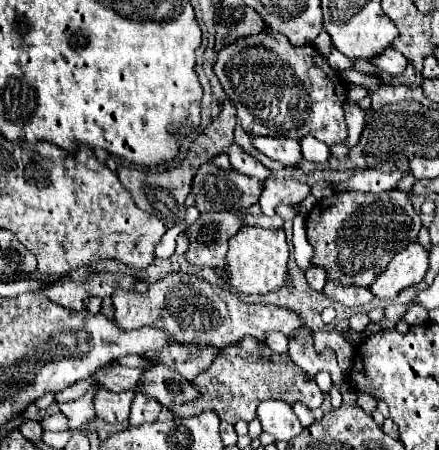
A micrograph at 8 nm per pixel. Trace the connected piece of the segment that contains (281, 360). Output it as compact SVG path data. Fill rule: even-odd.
M245 336L241 342L221 348L211 368L197 374L191 384L197 388L199 398L181 406L169 406L169 412L173 416L187 418L199 414L199 410L203 410L205 406L217 412L221 420L235 424L239 420L251 422L255 418L259 402L269 398L283 400L289 404L301 402L309 410L315 410L323 404L323 392L319 390L315 378L307 376L307 372L303 372L297 364L293 364L293 360L287 354L277 354L269 350L267 344L261 344L259 340L255 340L255 336Z

